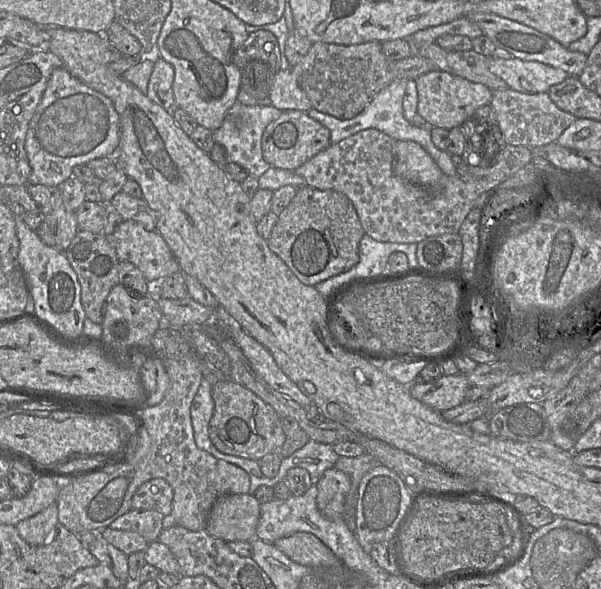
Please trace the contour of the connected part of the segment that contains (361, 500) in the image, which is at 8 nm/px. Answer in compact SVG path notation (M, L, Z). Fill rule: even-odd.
M379 464L362 478L358 489L355 535L362 548L370 554L374 544L394 541L397 531L404 522L414 495L399 476Z

